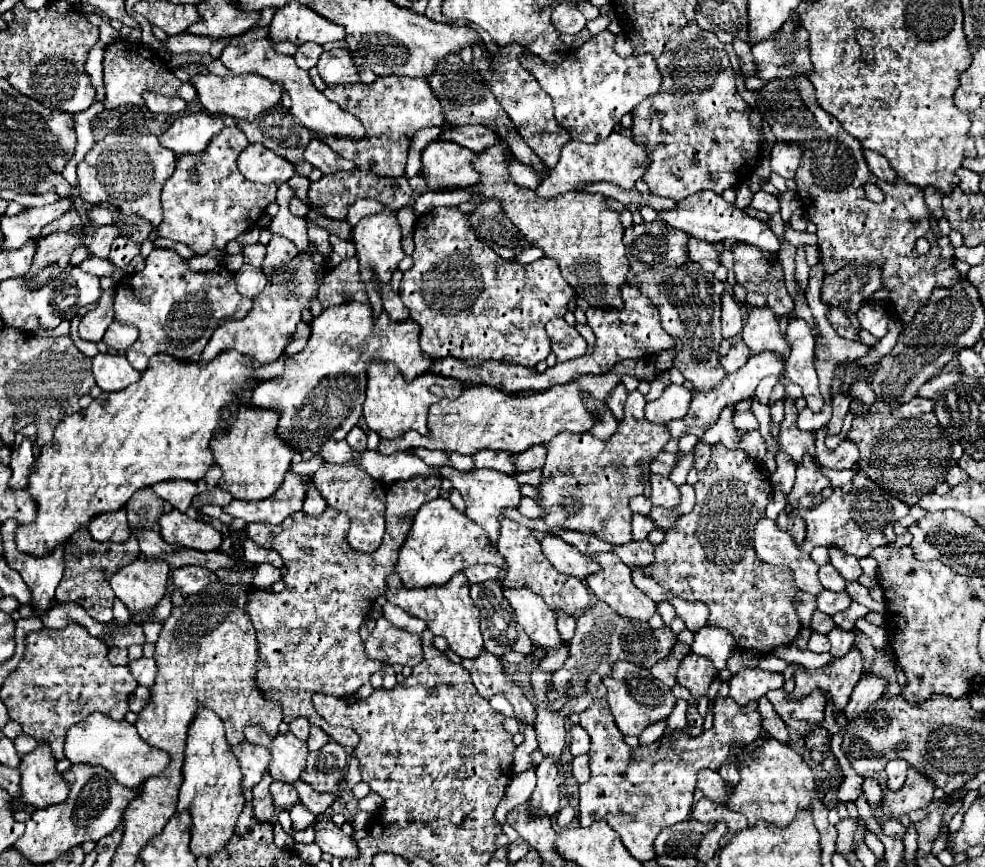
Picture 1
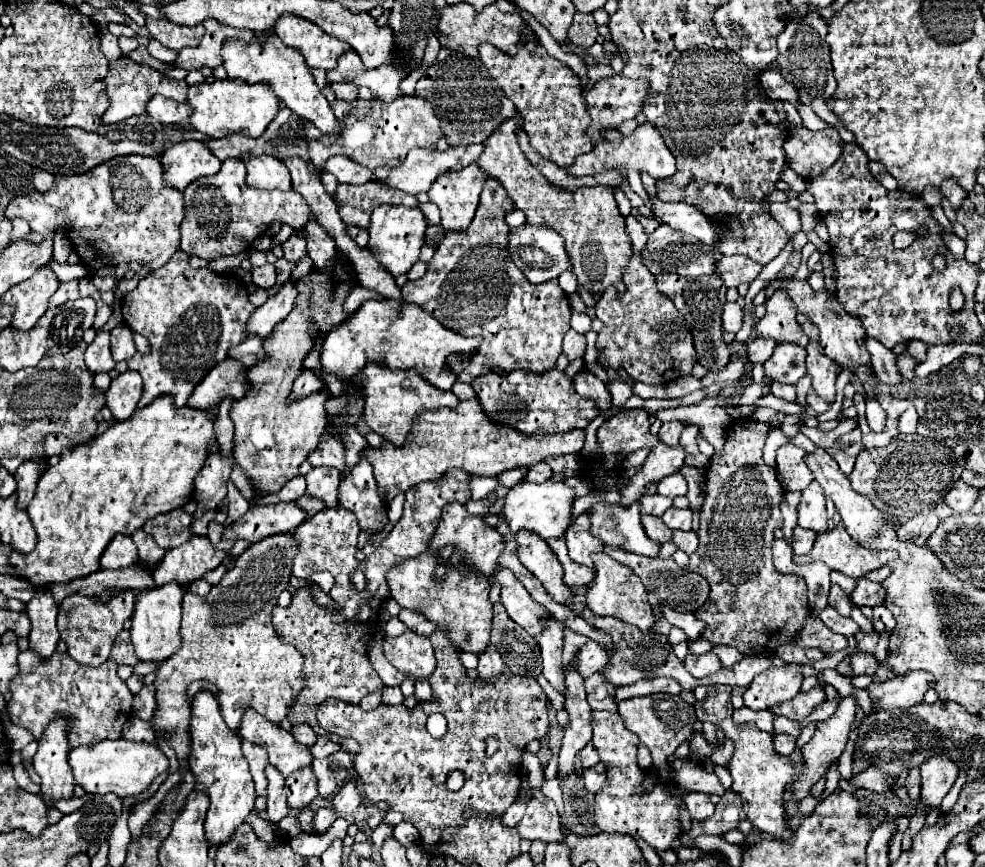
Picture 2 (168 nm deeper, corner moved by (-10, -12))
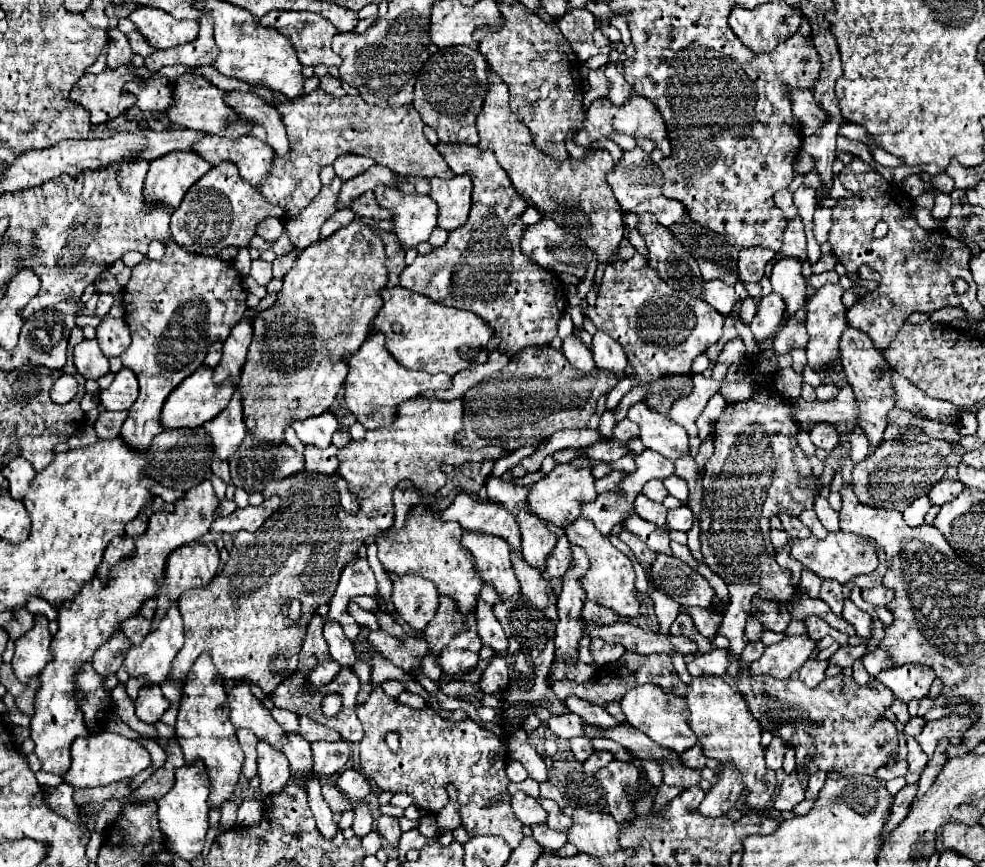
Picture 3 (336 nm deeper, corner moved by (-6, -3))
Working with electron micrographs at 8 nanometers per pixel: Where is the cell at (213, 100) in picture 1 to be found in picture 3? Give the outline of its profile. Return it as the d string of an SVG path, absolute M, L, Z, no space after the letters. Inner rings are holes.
M191 73L179 75L173 81L173 89L175 89L175 105L171 105L171 109L167 109L167 117L171 123L175 123L183 129L203 131L203 133L219 135L219 137L227 137L227 139L237 139L237 137L249 133L251 123L243 123L237 117L237 113L225 105L225 101L223 101L225 91L211 85L205 77L191 75Z

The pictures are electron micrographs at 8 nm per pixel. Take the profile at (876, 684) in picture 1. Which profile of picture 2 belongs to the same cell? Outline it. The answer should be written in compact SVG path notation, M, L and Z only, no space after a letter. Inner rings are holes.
M913 672L887 682L879 682L877 678L873 678L873 682L867 686L867 692L877 712L899 710L923 702L923 694L929 688L927 684L931 680L933 676L929 672Z

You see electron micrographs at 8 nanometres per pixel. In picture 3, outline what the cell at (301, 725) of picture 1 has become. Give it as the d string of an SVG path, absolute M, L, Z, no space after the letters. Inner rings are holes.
M271 709L273 719L285 729L285 731L297 731L299 729L299 717L293 711L285 711L285 709Z

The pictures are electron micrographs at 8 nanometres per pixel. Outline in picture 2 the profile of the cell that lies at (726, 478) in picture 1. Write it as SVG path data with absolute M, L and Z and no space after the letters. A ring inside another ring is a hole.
M747 418L733 422L729 428L723 454L713 456L707 468L705 504L701 508L701 522L697 532L699 548L685 566L687 570L701 574L711 586L707 602L701 606L701 610L695 610L695 616L705 622L703 638L711 644L735 646L745 656L775 654L779 646L793 642L799 636L799 630L809 616L805 582L793 574L777 572L771 562L773 530L783 526L779 504L785 496L785 490L777 480L777 470L763 462L763 444L767 440L767 430L769 424Z

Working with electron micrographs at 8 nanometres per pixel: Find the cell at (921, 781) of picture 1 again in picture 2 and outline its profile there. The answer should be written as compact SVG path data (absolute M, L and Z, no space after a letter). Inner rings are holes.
M945 754L929 758L921 768L921 804L923 806L939 806L945 794L951 790L953 782L957 780L959 768L949 762Z

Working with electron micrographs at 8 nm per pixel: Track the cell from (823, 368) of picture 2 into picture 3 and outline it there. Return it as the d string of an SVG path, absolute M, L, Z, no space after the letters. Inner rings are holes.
M827 283L807 303L807 319L805 321L807 321L807 331L809 331L811 339L809 339L805 351L807 351L807 363L817 371L823 371L839 355L839 339L849 323L847 321L847 307L843 305L841 297L843 297L843 287L839 283L835 283L835 285Z

